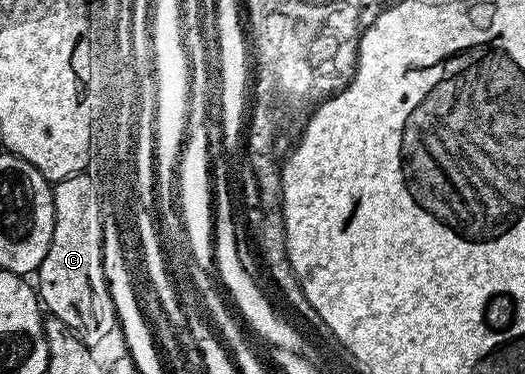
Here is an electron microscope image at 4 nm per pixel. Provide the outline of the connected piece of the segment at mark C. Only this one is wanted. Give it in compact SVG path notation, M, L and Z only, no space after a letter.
M84 172L75 174L54 183L55 195L55 227L53 228L53 240L49 244L49 252L45 252L45 260L41 260L37 271L37 293L40 303L45 307L50 317L69 324L69 328L80 338L82 342L96 344L102 338L111 334L111 329L116 329L117 315L115 313L115 301L111 299L111 288L107 281L107 274L102 264L102 232L101 217L95 202L96 189L92 180Z

